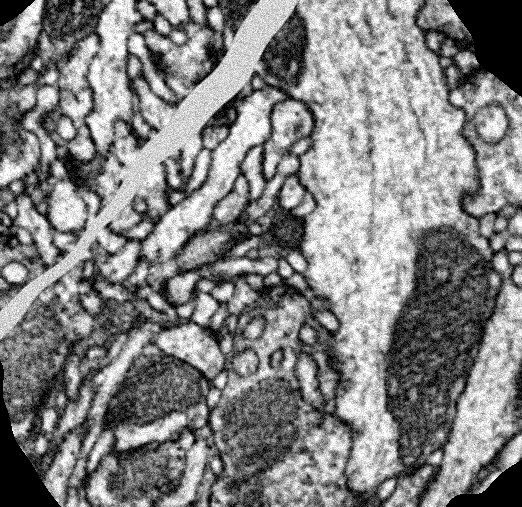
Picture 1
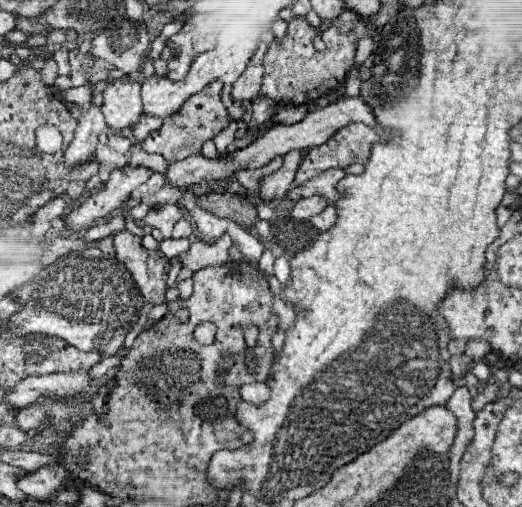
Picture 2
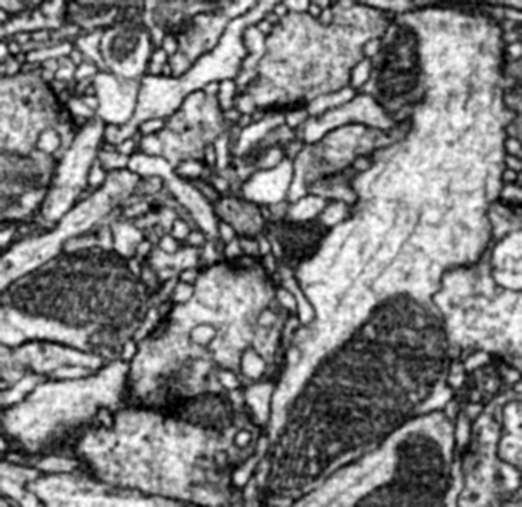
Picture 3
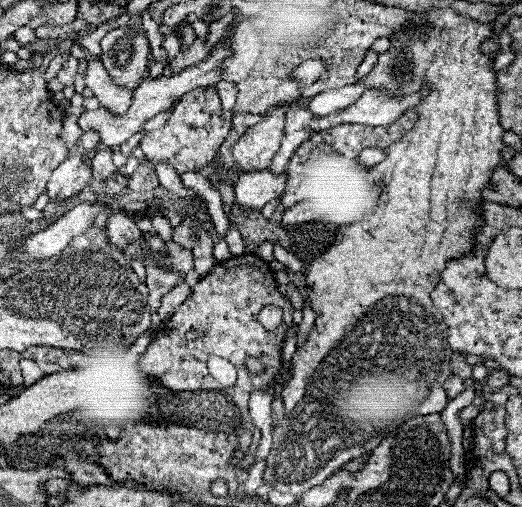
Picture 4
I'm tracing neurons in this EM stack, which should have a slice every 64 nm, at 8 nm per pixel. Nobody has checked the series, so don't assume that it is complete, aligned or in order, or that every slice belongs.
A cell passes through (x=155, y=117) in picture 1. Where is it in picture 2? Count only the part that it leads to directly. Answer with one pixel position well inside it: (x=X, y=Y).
(x=249, y=86)

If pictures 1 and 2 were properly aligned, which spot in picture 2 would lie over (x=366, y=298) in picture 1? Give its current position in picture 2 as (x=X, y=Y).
(x=318, y=333)

